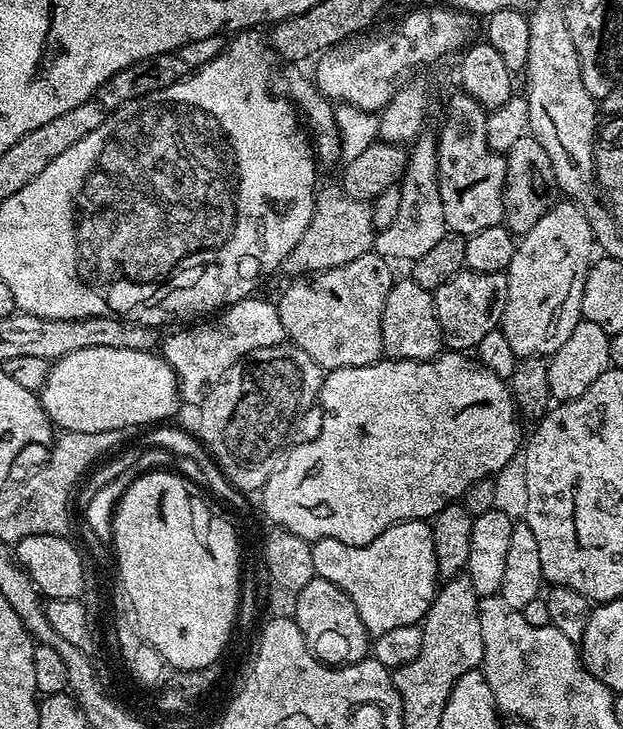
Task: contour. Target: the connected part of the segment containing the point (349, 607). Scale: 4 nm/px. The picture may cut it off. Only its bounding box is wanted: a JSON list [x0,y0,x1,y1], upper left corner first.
[294,578,370,666]

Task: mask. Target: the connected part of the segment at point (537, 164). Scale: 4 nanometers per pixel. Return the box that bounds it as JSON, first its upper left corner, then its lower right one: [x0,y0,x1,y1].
[504,134,558,238]

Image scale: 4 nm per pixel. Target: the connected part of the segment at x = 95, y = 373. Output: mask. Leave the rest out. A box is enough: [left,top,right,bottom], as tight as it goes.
[38,348,182,432]

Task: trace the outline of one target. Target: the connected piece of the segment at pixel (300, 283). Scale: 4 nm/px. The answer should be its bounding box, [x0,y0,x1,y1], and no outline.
[278,251,394,370]

